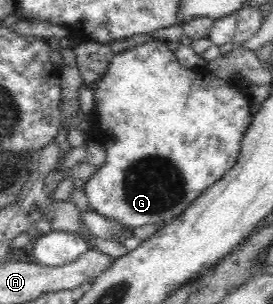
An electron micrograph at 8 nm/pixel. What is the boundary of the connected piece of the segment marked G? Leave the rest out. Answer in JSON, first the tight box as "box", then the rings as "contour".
{"box":[83,38,255,230],"contour":[[[154,38],[116,54],[111,60],[106,74],[96,83],[93,93],[95,100],[94,110],[99,114],[99,127],[96,127],[97,132],[92,135],[98,141],[101,139],[104,142],[106,160],[105,164],[101,165],[101,168],[97,168],[97,172],[85,182],[83,190],[92,210],[99,213],[101,217],[105,217],[109,221],[115,221],[119,225],[123,225],[125,229],[131,230],[140,228],[145,224],[157,223],[162,225],[180,216],[185,207],[188,207],[197,196],[219,180],[230,168],[233,168],[241,148],[242,136],[252,121],[252,115],[255,110],[255,106],[244,90],[233,87],[229,81],[211,74],[204,68],[188,68],[181,65],[177,61],[175,53],[167,47],[166,42],[157,41]]]}

